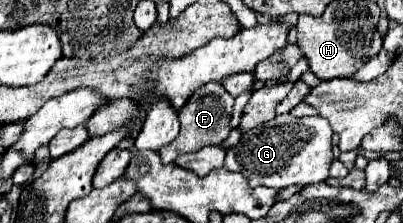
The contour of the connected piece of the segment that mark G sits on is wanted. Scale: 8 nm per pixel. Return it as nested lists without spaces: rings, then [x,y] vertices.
[[[282,114],[242,134],[240,142],[226,150],[224,168],[240,172],[252,188],[256,186],[286,188],[316,184],[328,178],[328,168],[330,162],[334,160],[330,140],[332,128],[324,118],[320,116],[294,118],[290,114]]]

